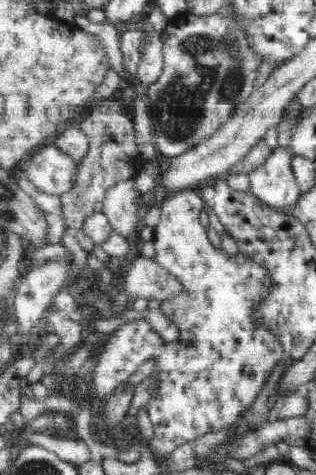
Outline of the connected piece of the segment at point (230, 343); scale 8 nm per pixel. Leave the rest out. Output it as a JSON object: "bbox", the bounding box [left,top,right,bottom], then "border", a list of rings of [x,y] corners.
{"bbox":[86,187,289,457],"border":[[[195,187],[184,189],[159,200],[161,217],[151,242],[155,248],[153,260],[171,273],[181,286],[178,295],[159,301],[160,311],[179,328],[179,337],[167,343],[144,318],[126,322],[110,334],[100,334],[96,340],[103,336],[103,346],[99,347],[99,352],[93,357],[94,393],[86,392],[91,400],[114,394],[122,382],[138,371],[140,365],[146,361],[156,361],[156,371],[151,375],[158,380],[158,389],[147,406],[154,428],[154,438],[150,439],[149,448],[160,457],[167,457],[180,445],[236,423],[237,418],[252,407],[268,375],[272,369],[276,369],[275,365],[289,360],[280,340],[264,324],[256,324],[252,318],[254,309],[262,303],[272,287],[270,272],[240,251],[234,257],[229,257],[222,248],[216,248],[208,240],[207,231],[199,220],[199,214],[206,206],[197,190]]]}

